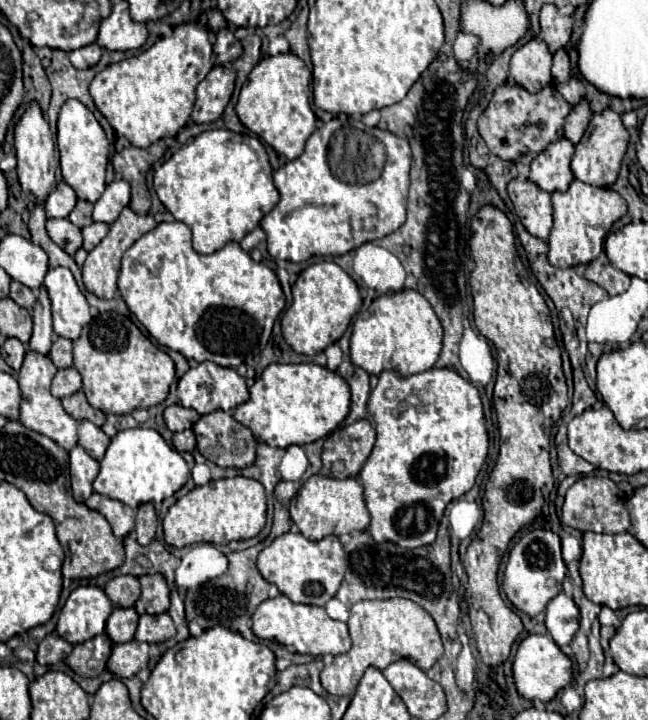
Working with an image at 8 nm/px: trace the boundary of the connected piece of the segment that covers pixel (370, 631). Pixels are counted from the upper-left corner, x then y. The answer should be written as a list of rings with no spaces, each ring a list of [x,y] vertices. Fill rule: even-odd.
[[[407,598],[361,600],[351,606],[347,626],[353,640],[351,650],[347,654],[335,656],[331,666],[321,670],[321,684],[333,696],[353,696],[363,672],[369,666],[383,670],[391,662],[407,658],[421,670],[429,670],[443,656],[443,644],[435,620],[419,604],[413,604]]]

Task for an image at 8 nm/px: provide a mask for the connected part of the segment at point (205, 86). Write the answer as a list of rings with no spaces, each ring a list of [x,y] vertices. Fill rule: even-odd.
[[[215,66],[197,86],[197,100],[191,120],[197,124],[217,120],[231,100],[235,84],[235,70],[229,66]]]

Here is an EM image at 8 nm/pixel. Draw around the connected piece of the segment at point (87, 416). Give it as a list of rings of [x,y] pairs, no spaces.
[[[77,392],[77,394],[73,394],[73,396],[63,398],[61,404],[63,404],[65,412],[67,412],[69,416],[73,416],[75,420],[89,420],[89,422],[97,424],[98,427],[103,426],[105,422],[105,414],[100,410],[91,408],[83,392]]]

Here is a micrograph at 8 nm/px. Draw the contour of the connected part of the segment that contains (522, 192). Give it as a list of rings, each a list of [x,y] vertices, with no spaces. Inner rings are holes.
[[[511,180],[509,198],[515,206],[515,212],[521,224],[527,228],[529,234],[537,236],[539,240],[547,240],[549,230],[553,226],[553,210],[551,210],[551,194],[537,188],[531,180]]]

